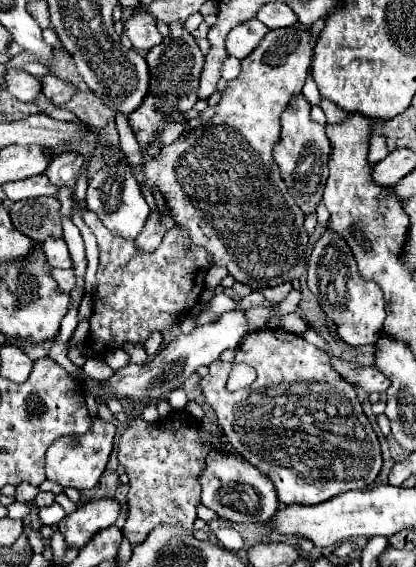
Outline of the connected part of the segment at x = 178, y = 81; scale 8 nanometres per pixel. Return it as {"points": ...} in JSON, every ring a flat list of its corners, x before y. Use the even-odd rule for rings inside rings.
{"points":[[170,22,170,34,156,44,146,62,150,68,150,88,144,102,128,116,128,124,142,148,170,146,180,138,186,128,186,110,192,110,198,102,198,82,204,70,204,52,198,48,194,36,184,28,184,22]]}

